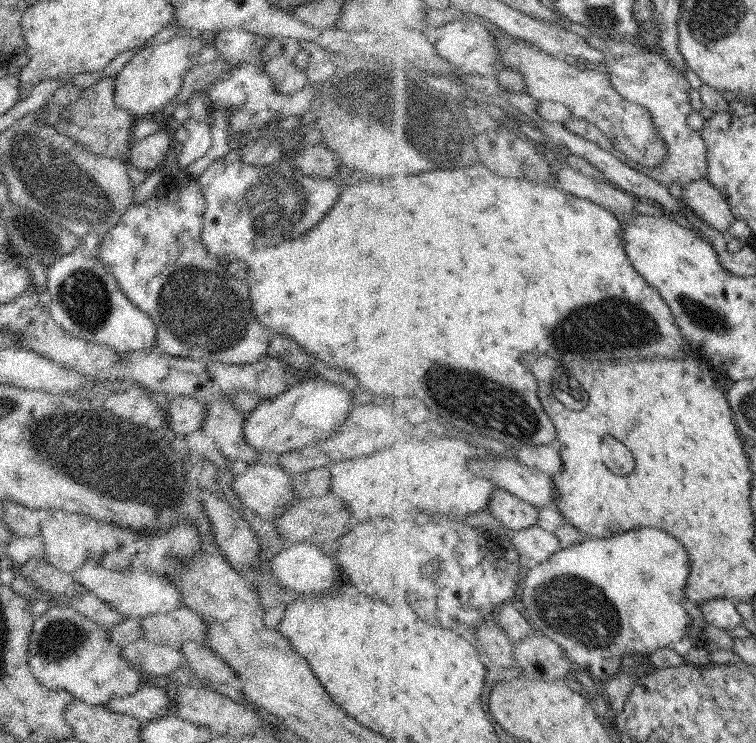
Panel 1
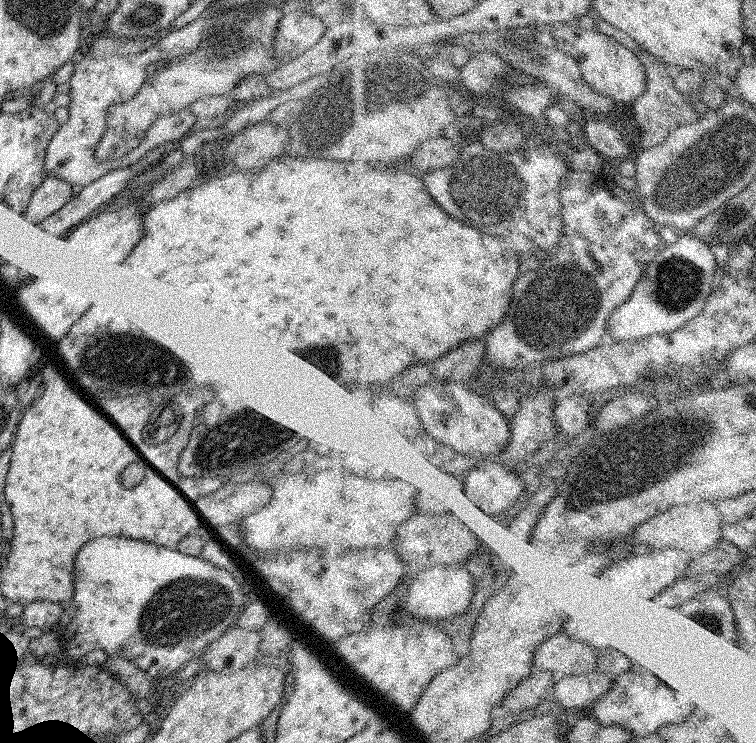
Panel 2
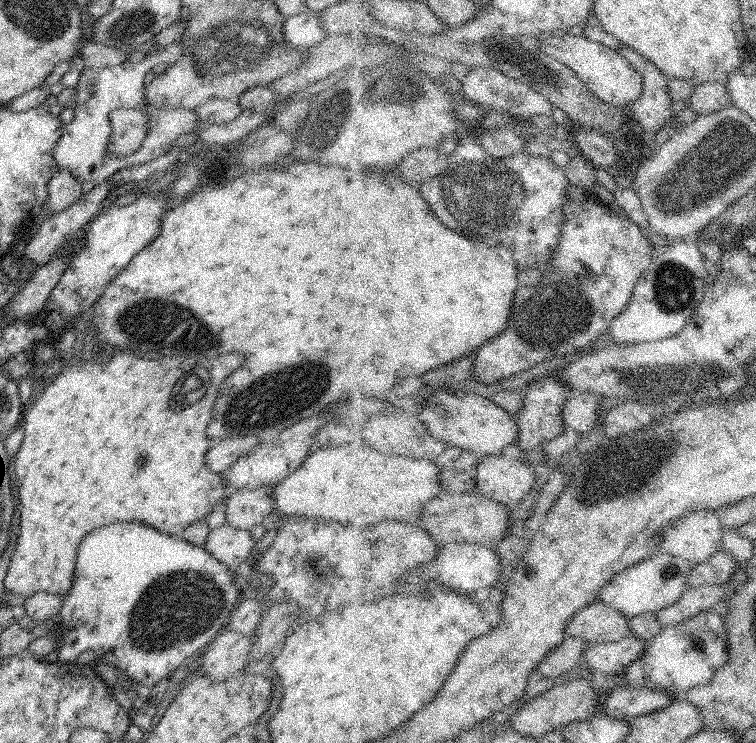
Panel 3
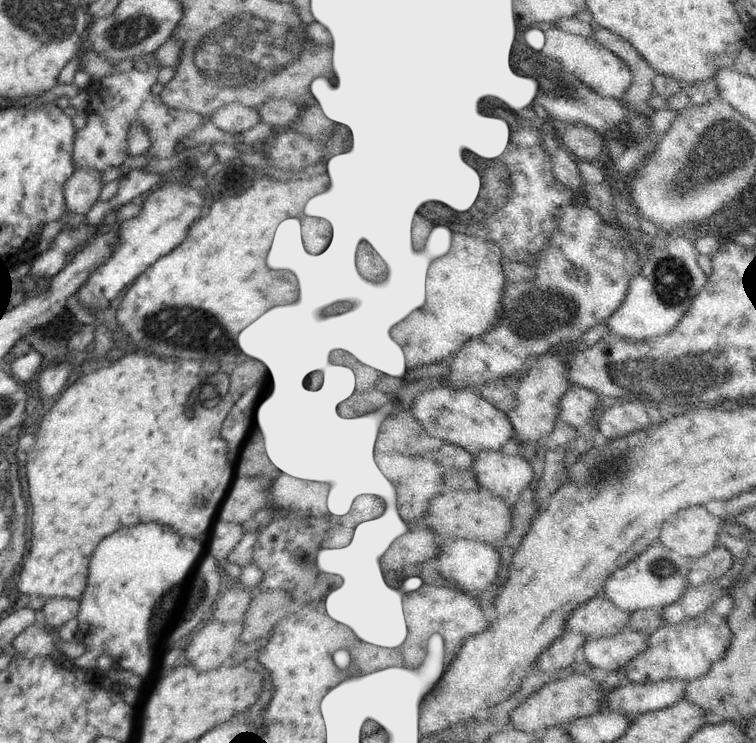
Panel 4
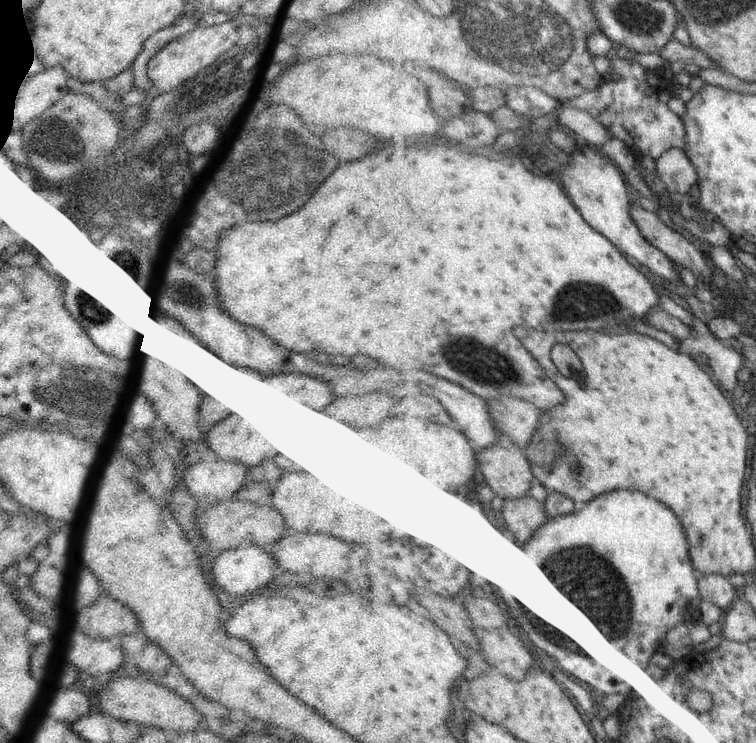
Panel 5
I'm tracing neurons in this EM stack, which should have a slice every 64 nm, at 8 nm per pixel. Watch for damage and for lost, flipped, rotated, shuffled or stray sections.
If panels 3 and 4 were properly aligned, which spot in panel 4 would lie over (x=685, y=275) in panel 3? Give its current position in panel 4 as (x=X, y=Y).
(x=682, y=274)

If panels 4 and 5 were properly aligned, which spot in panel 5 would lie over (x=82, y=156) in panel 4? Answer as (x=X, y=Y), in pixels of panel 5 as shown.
(x=681, y=143)

